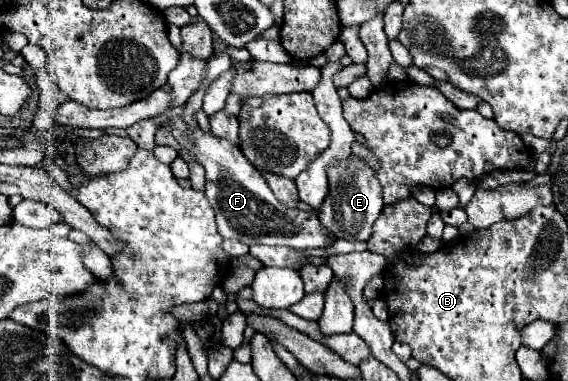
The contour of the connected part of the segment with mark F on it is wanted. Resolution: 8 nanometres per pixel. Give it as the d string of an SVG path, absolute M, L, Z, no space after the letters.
M172 118L162 126L168 126L168 124L176 140L180 140L180 144L190 148L196 160L206 168L204 194L216 212L218 232L222 238L234 238L248 246L270 244L270 246L292 246L300 250L328 248L334 242L314 210L306 212L306 210L288 208L286 204L282 204L274 196L274 192L270 190L262 174L246 160L240 148L236 148L234 144L228 144L228 140L220 140L212 134L206 134L200 128L194 132L194 142L190 142L186 138L186 128L180 122L180 118Z

